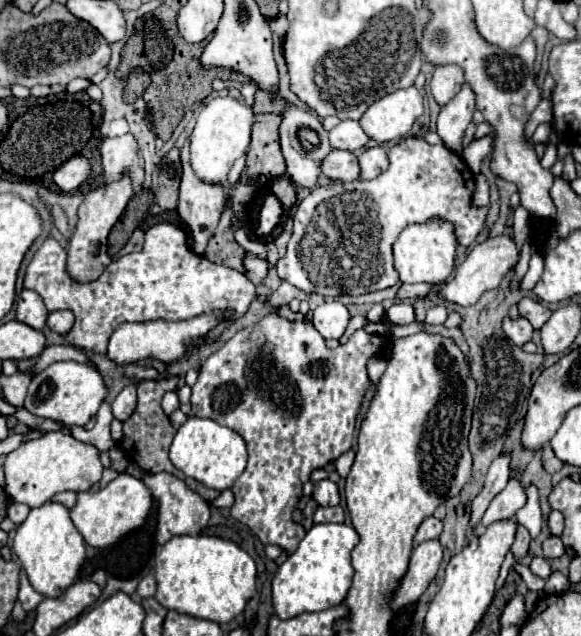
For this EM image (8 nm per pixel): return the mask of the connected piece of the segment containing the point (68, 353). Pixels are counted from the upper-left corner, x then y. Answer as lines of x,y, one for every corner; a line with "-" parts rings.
47,346
43,350
43,354
39,356
39,362
37,366
33,368
33,372
41,372
45,370
49,364
53,362
63,362
63,360
75,360
75,362
81,362
81,364
89,364
89,366
95,366
91,358
87,358
83,352
71,348
71,346

